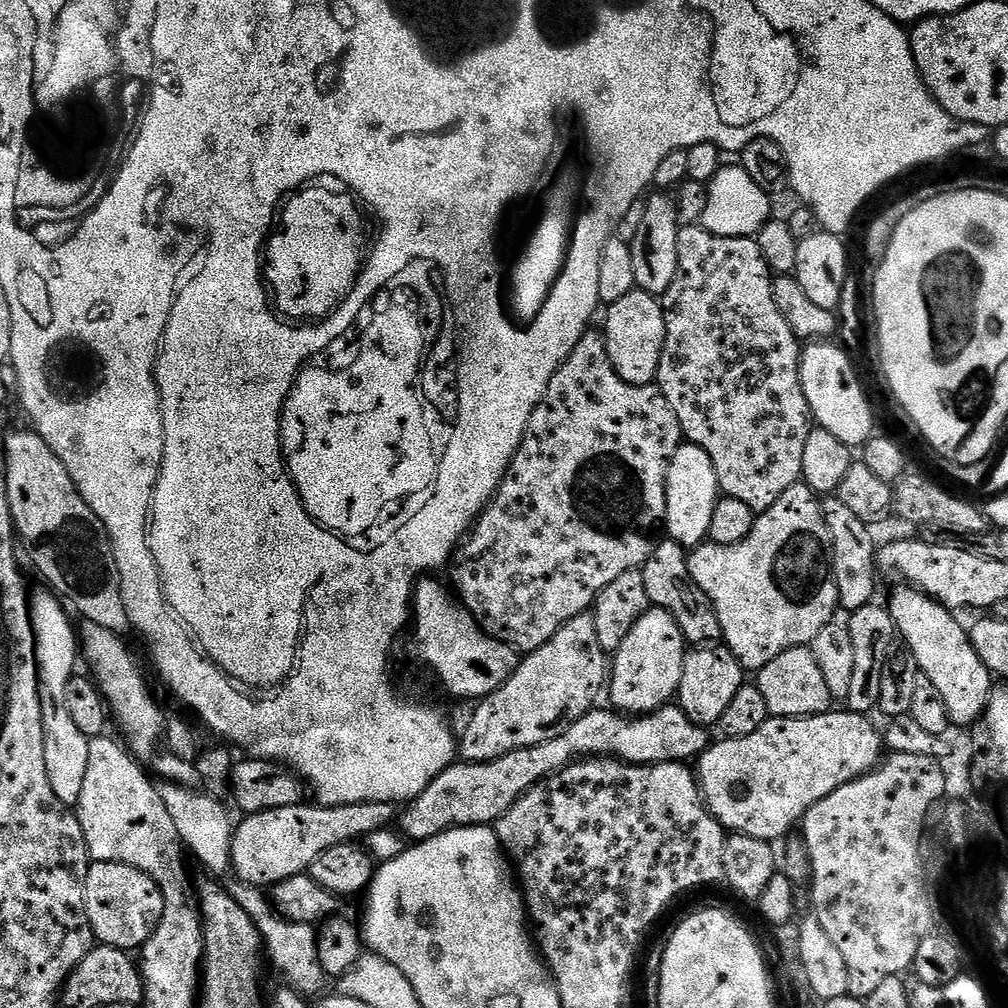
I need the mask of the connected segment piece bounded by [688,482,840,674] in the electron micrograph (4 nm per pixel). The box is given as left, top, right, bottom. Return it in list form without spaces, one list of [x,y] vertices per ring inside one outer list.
[[[803,482],[790,486],[790,490],[786,490],[786,494],[782,494],[778,498],[778,502],[774,502],[774,506],[770,506],[770,510],[759,513],[756,518],[756,524],[742,542],[731,544],[730,546],[705,542],[691,549],[688,565],[690,566],[690,574],[694,578],[694,582],[707,594],[714,606],[714,610],[718,614],[718,622],[722,626],[723,643],[735,654],[741,666],[752,674],[759,672],[760,669],[765,668],[770,662],[774,662],[774,658],[778,658],[778,654],[782,654],[787,648],[802,648],[811,645],[812,640],[818,638],[818,630],[822,630],[822,626],[833,623],[835,616],[832,615],[838,612],[838,605],[840,603],[838,586],[832,577],[832,539],[826,530],[824,509],[817,493],[813,492]]]

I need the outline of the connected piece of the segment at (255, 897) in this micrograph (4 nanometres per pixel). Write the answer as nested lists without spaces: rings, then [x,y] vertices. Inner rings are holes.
[[[241,880],[233,881],[227,883],[228,892],[238,902],[238,906],[250,915],[264,941],[267,957],[271,963],[273,960],[279,972],[286,978],[285,983],[305,998],[313,998],[312,996],[316,995],[319,997],[326,990],[324,988],[328,983],[328,977],[322,970],[321,960],[318,958],[318,934],[315,927],[282,919],[271,904],[271,899],[256,885]]]

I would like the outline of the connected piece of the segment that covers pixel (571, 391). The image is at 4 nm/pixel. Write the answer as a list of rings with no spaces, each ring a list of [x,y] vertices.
[[[589,330],[574,346],[574,350],[566,358],[564,365],[550,378],[550,386],[538,402],[530,422],[526,426],[526,434],[510,462],[510,466],[504,475],[504,481],[492,497],[491,504],[480,513],[480,519],[476,521],[458,559],[451,565],[452,584],[455,595],[461,604],[470,610],[470,614],[480,624],[482,631],[495,640],[501,640],[504,644],[515,648],[517,653],[527,654],[546,646],[570,618],[578,618],[585,615],[595,605],[598,594],[627,572],[635,572],[643,569],[644,563],[650,558],[650,554],[656,548],[657,537],[652,537],[656,531],[661,531],[666,514],[666,474],[670,470],[670,462],[682,443],[680,423],[670,410],[670,402],[660,393],[659,387],[649,386],[639,388],[628,384],[614,370],[614,366],[608,360],[608,354],[604,350],[604,338],[599,331]]]

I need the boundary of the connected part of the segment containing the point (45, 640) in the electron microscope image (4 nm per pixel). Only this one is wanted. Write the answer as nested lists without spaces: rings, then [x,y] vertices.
[[[44,588],[37,592],[35,589],[31,593],[28,613],[32,615],[32,629],[36,639],[36,673],[40,679],[46,778],[50,778],[50,790],[54,790],[56,797],[62,803],[74,806],[78,798],[82,798],[82,781],[86,778],[86,765],[90,762],[90,738],[78,730],[74,717],[70,715],[70,706],[66,703],[68,687],[78,672],[78,632],[74,624],[72,628],[69,609],[62,603],[61,597],[55,591]]]

